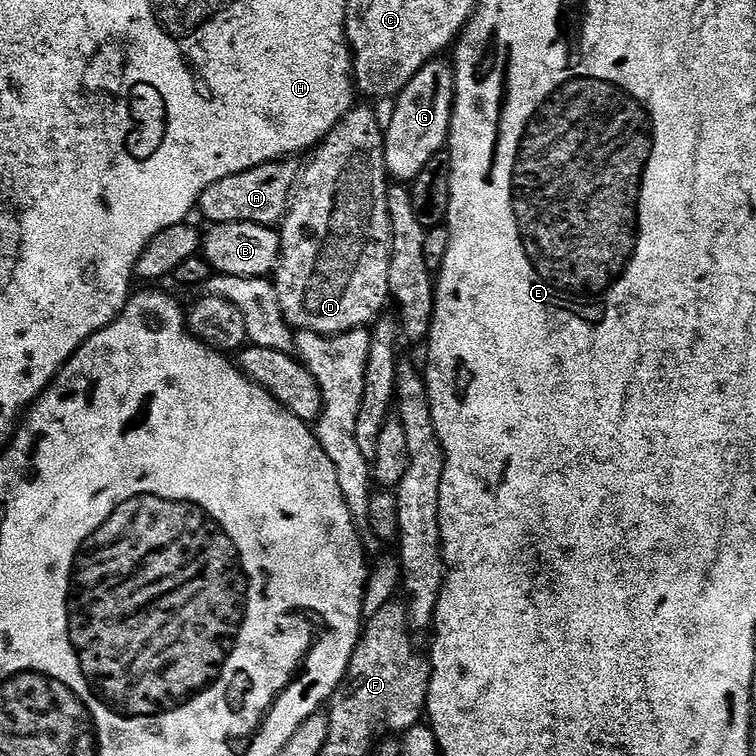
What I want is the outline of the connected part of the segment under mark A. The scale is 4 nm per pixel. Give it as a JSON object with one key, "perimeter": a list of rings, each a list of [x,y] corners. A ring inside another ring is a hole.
{"perimeter":[[[291,159],[271,160],[257,168],[246,170],[242,174],[230,174],[222,182],[214,182],[200,195],[198,212],[208,219],[209,225],[250,222],[276,226],[288,215],[290,201],[298,184],[298,168]]]}

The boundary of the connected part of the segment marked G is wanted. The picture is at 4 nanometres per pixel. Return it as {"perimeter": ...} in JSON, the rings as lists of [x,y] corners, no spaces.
{"perimeter":[[[433,62],[422,66],[414,78],[395,97],[396,104],[390,122],[384,130],[384,153],[389,177],[397,183],[408,184],[439,155],[447,145],[449,123],[456,97],[456,73],[453,65]]]}

